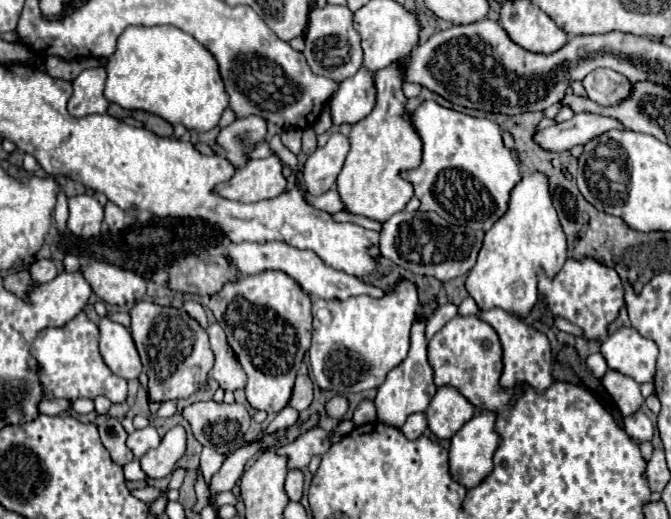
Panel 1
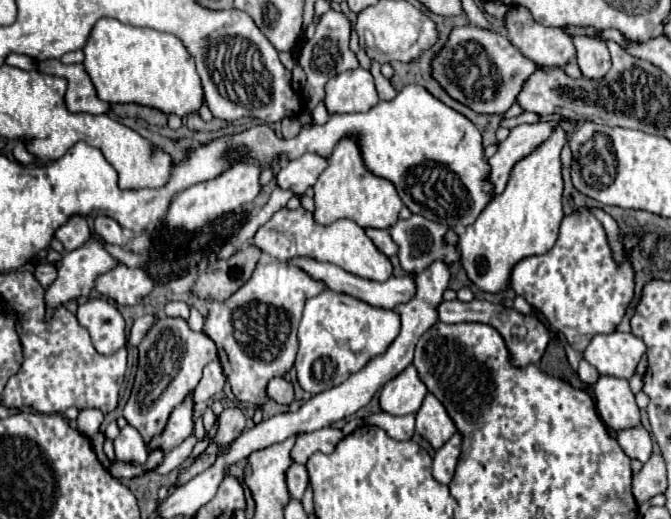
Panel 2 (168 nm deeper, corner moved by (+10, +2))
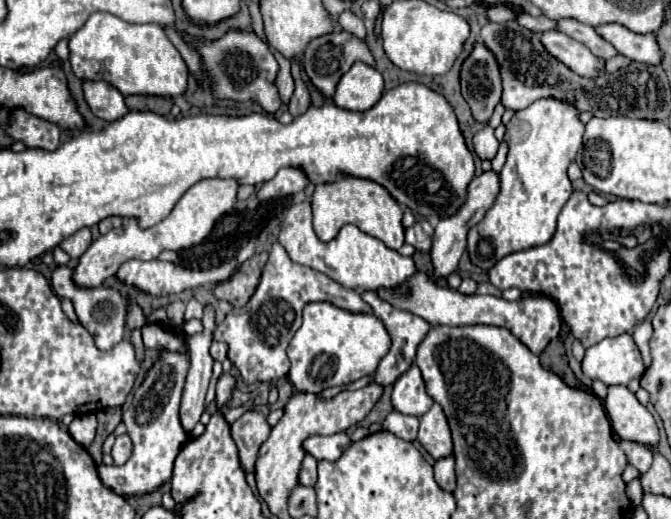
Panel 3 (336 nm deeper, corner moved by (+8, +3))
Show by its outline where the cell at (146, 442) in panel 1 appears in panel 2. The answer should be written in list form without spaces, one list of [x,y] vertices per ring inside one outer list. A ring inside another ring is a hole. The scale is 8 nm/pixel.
[[[126,425],[120,431],[120,435],[114,439],[114,449],[116,449],[116,459],[118,461],[144,463],[148,459],[146,443],[144,443],[142,435],[132,425]]]

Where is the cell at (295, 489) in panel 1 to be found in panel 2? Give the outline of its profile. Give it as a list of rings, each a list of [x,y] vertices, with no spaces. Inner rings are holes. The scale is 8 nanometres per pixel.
[[[292,463],[288,467],[288,471],[286,471],[286,485],[288,485],[290,497],[302,499],[306,483],[308,483],[308,471],[306,471],[306,467],[300,465],[300,463]]]

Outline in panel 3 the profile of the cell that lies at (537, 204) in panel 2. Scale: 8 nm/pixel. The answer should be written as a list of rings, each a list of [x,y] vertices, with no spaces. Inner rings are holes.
[[[542,98],[510,118],[504,134],[508,158],[500,172],[500,192],[492,208],[468,232],[468,254],[476,266],[490,270],[504,254],[540,246],[552,238],[556,218],[572,194],[566,168],[582,148],[584,124],[578,114],[570,100]]]

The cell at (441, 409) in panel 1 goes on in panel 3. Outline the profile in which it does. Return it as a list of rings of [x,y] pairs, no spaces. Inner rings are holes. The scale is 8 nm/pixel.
[[[434,404],[422,418],[420,418],[420,432],[418,440],[424,450],[434,458],[446,458],[452,454],[452,438],[446,416],[438,404]]]

